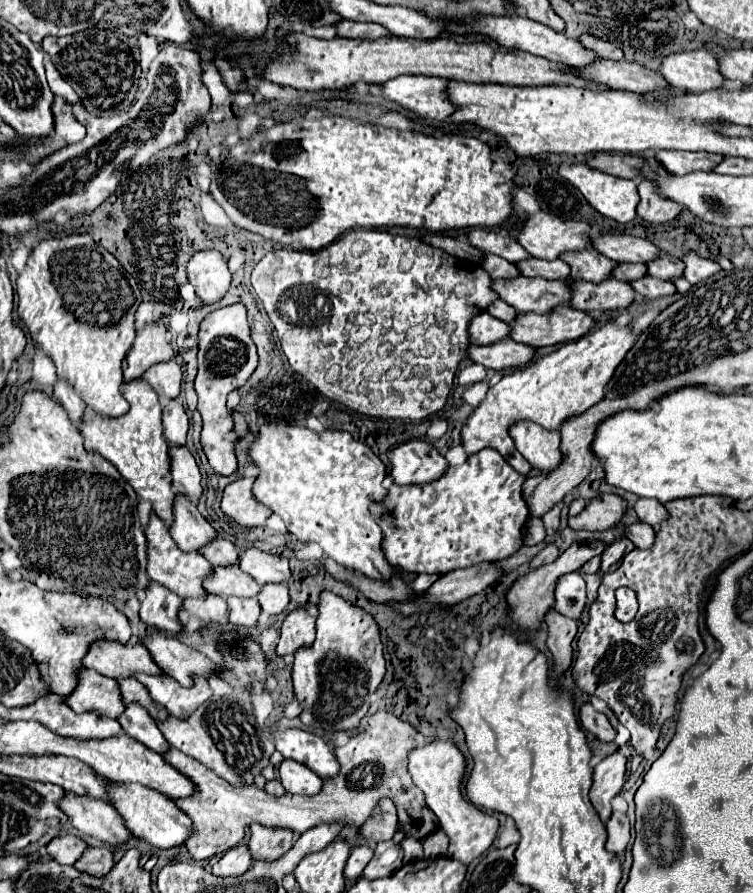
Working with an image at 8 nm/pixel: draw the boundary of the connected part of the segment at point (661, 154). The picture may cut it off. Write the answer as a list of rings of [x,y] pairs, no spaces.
[[[658,151],[656,159],[672,175],[688,175],[694,171],[712,171],[724,157],[706,151]]]

